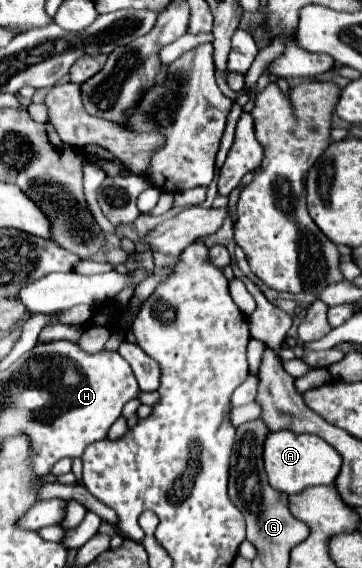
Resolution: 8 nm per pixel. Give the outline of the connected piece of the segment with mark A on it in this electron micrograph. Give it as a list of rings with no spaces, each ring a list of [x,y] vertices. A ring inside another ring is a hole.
[[[292,430],[270,432],[264,440],[264,470],[268,474],[268,482],[274,490],[296,494],[308,486],[332,484],[340,472],[342,458],[340,454],[326,444],[320,436],[314,434],[296,434]]]

